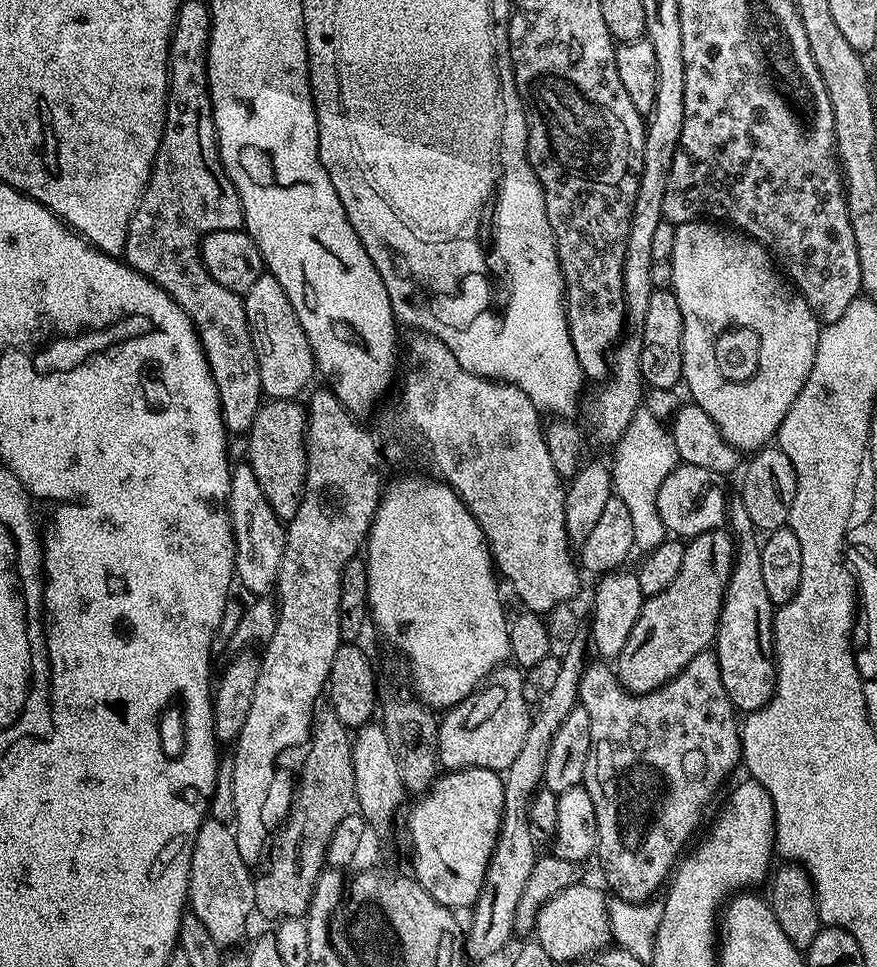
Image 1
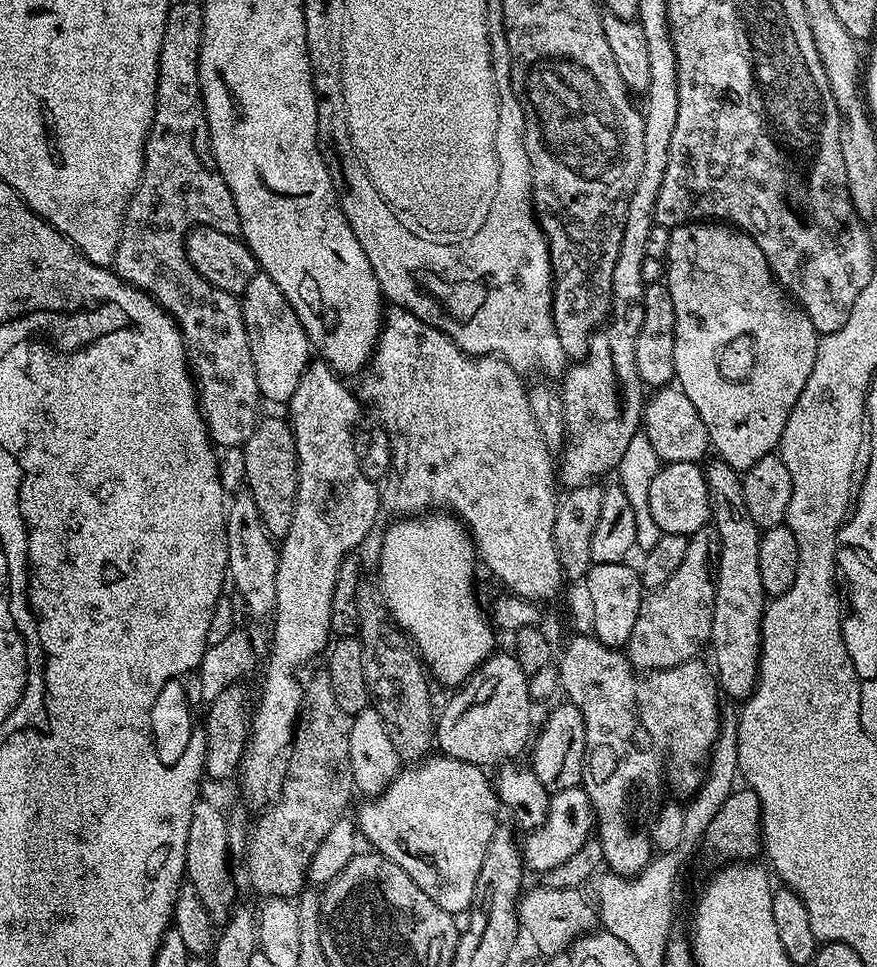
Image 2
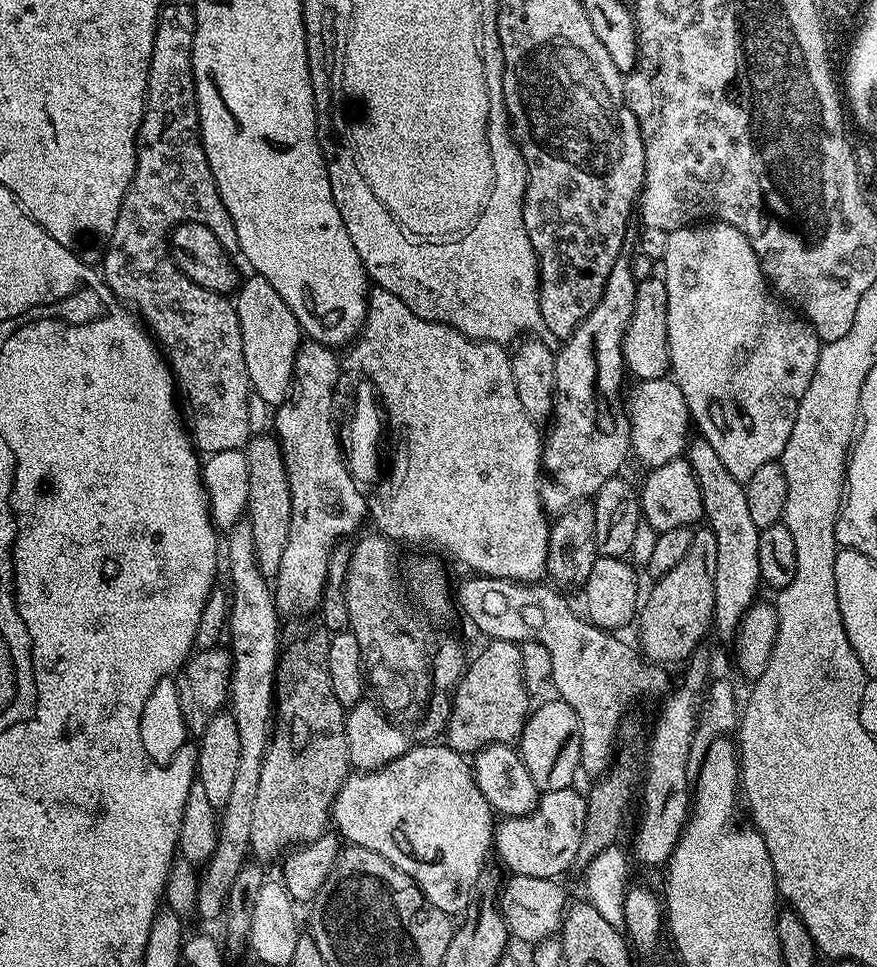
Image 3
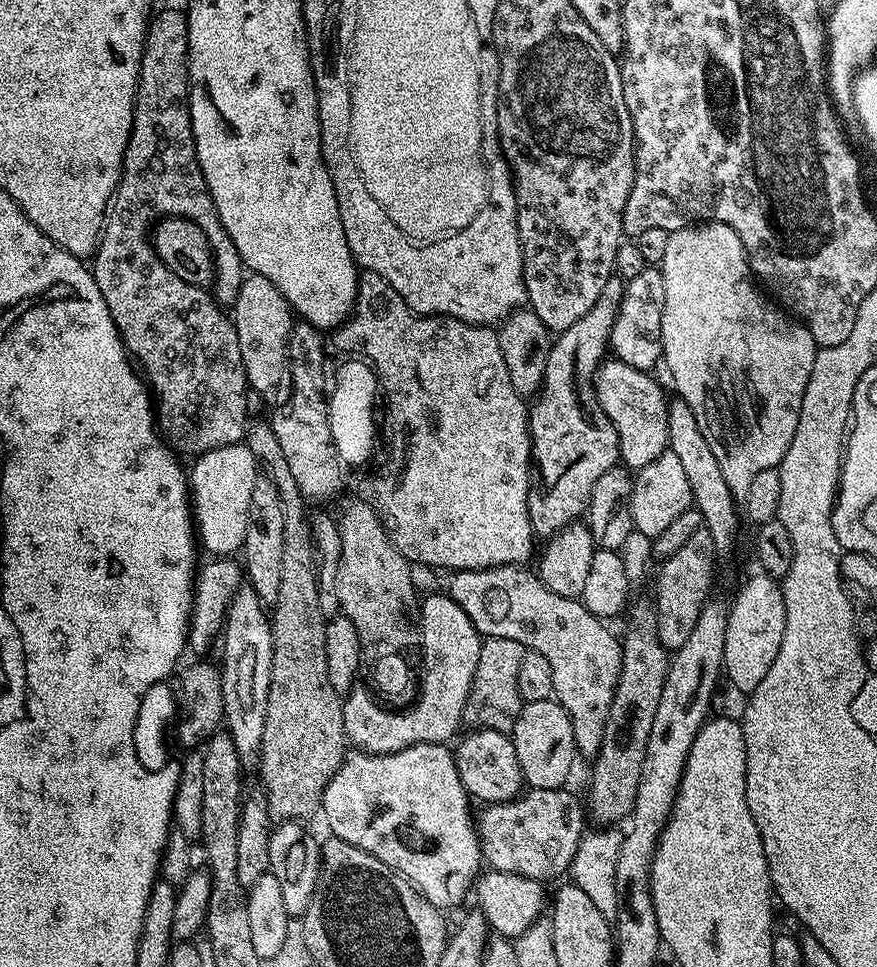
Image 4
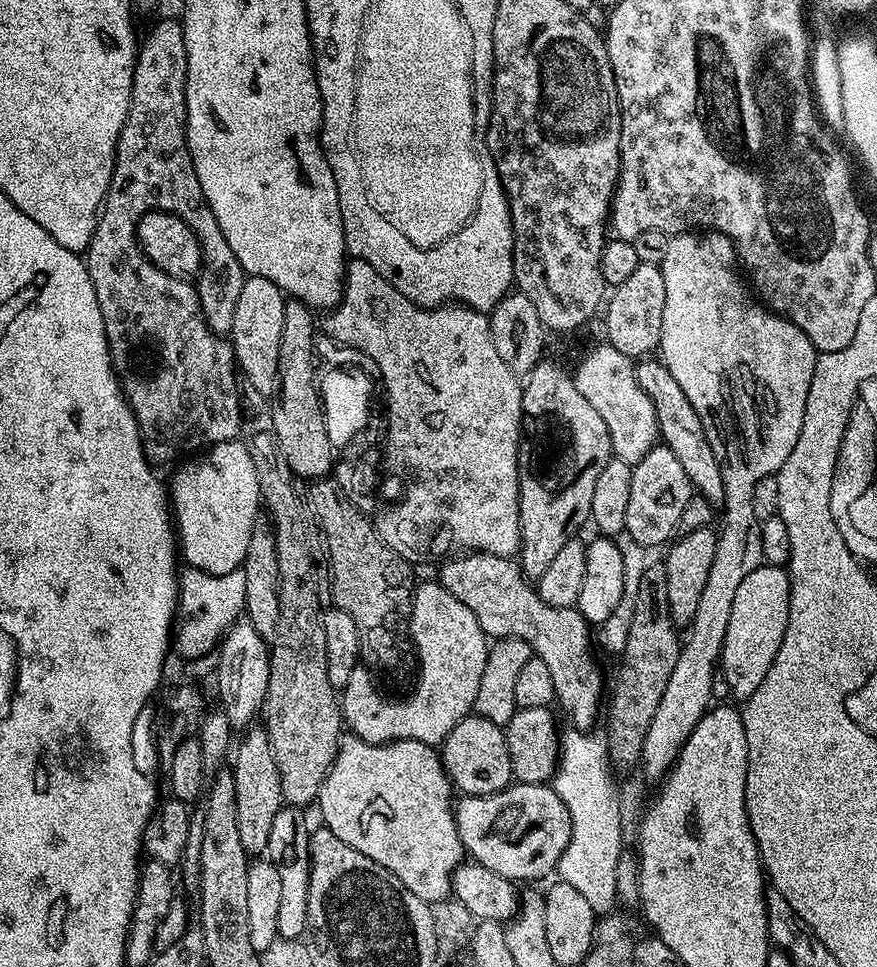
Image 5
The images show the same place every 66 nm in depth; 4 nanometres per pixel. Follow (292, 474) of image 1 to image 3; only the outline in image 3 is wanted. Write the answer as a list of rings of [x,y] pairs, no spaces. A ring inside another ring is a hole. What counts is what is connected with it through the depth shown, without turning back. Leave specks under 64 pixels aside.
[[[255,435],[248,441],[244,453],[249,467],[250,481],[246,516],[251,526],[251,533],[254,535],[255,556],[258,558],[259,570],[262,575],[272,580],[276,577],[282,553],[286,542],[289,541],[292,499],[288,475],[285,472],[279,440],[273,435]]]

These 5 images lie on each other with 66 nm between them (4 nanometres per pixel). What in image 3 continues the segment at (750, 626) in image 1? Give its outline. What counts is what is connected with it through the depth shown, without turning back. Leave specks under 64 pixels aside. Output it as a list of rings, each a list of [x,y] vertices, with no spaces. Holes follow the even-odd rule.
[[[702,438],[693,439],[686,449],[686,459],[698,478],[698,490],[702,494],[704,507],[703,519],[714,534],[718,546],[714,566],[714,632],[722,639],[731,641],[740,631],[744,615],[757,599],[756,591],[761,591],[762,588],[758,570],[758,538],[761,529],[754,526],[754,518],[750,518],[750,505],[746,503],[744,484],[736,480],[730,470],[726,470],[710,442]]]

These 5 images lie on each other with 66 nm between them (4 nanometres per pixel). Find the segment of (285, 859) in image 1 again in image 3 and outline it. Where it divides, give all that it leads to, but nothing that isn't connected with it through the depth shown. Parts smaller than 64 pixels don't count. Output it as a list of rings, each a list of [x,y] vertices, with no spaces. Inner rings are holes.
[[[312,628],[309,632],[304,632],[301,636],[294,637],[289,644],[287,641],[287,643],[283,645],[282,651],[278,656],[278,663],[276,665],[276,685],[274,688],[274,696],[276,699],[274,704],[274,727],[270,732],[268,749],[264,751],[262,774],[258,778],[258,799],[254,801],[254,822],[250,825],[250,842],[252,843],[250,852],[251,855],[260,862],[269,862],[268,860],[274,859],[276,855],[279,857],[289,846],[303,846],[310,843],[312,840],[317,840],[320,836],[325,835],[327,828],[324,827],[329,827],[332,804],[336,800],[338,790],[344,785],[344,781],[347,780],[350,775],[348,747],[346,746],[346,726],[344,725],[346,709],[343,704],[338,702],[338,698],[334,698],[334,690],[330,686],[328,655],[330,654],[331,641],[332,637],[329,629]]]

